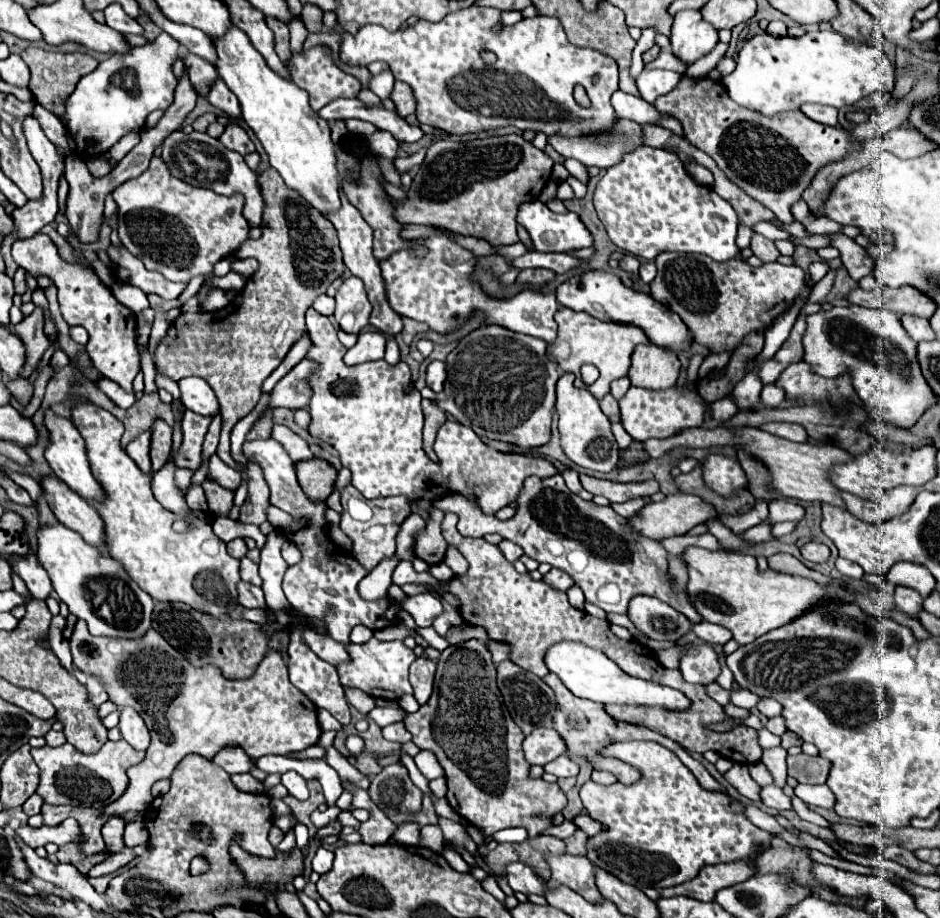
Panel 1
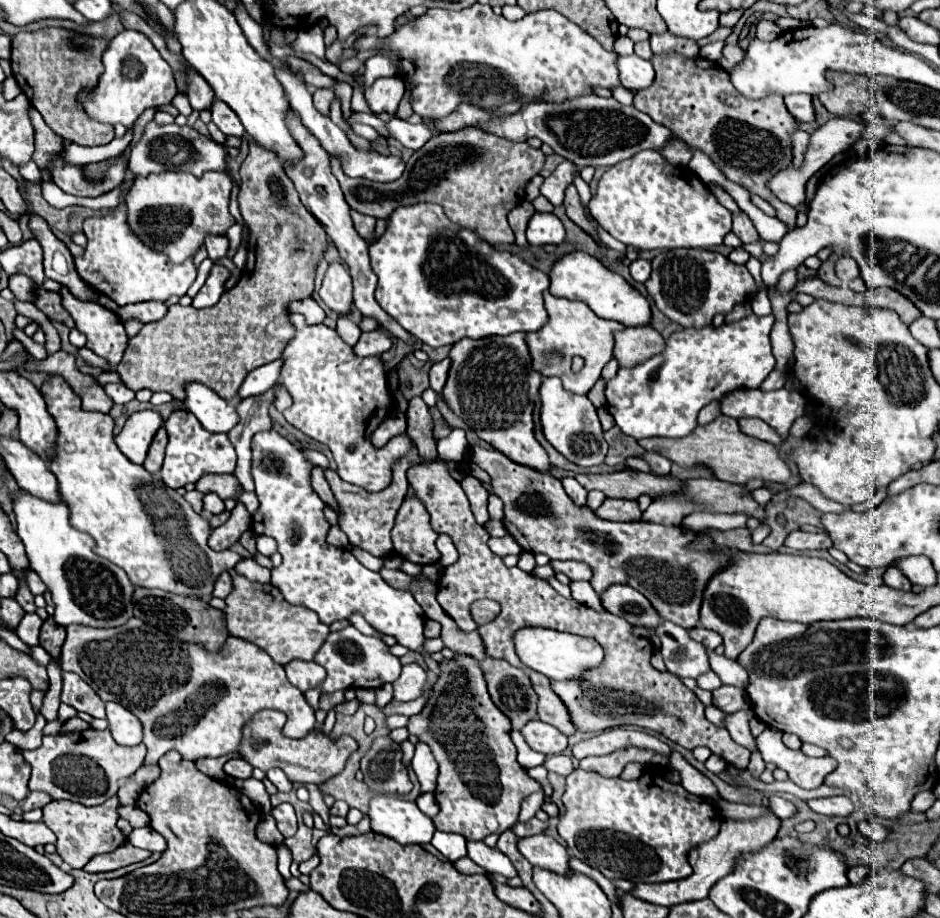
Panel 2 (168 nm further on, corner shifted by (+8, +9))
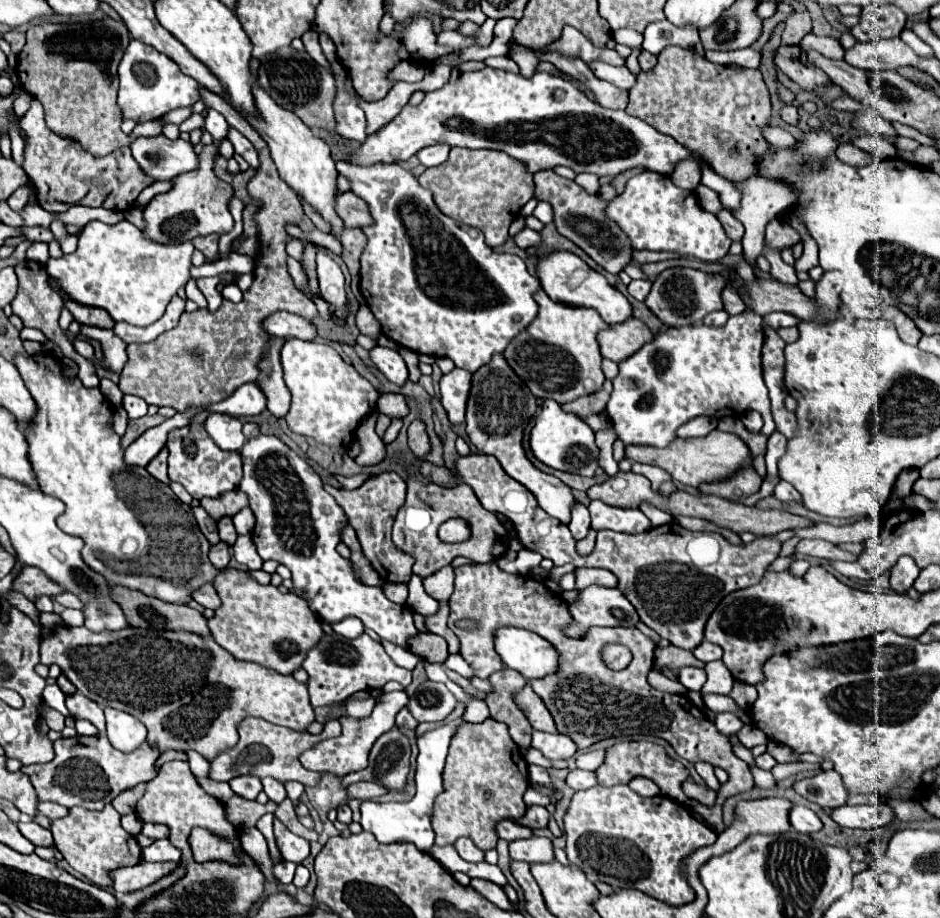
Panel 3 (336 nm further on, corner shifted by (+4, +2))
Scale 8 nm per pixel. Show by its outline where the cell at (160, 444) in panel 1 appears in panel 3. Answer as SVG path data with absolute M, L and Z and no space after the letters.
M163 447L159 451L159 455L153 457L151 463L147 465L147 471L161 483L169 483L169 477L167 477L167 455L169 455L169 451L167 451L167 447Z

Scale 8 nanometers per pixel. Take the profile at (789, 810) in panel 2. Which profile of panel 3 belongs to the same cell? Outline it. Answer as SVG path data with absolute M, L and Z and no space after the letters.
M793 805L791 807L791 811L789 811L789 823L799 833L815 833L815 831L819 831L823 827L819 817L811 809L801 807L801 805Z

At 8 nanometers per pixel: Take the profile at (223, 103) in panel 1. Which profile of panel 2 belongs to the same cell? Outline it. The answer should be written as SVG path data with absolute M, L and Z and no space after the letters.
M215 100L213 108L211 108L211 114L213 114L213 122L217 124L217 128L227 134L227 136L237 136L237 138L243 138L245 136L245 130L243 130L243 124L241 120L237 118L237 114L221 100Z

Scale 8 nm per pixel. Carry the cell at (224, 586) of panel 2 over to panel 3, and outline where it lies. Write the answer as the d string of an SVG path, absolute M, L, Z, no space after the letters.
M211 583L203 585L201 589L197 589L197 591L193 593L193 599L195 599L197 603L201 603L203 607L209 607L209 609L219 609L219 605L221 605L219 593L215 591L215 587L213 587Z

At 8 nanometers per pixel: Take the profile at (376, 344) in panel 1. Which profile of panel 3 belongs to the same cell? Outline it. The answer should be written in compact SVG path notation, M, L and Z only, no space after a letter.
M373 347L369 351L371 355L371 361L373 365L393 383L397 385L403 385L407 381L407 365L403 361L403 357L395 351L395 349L389 349L389 347Z

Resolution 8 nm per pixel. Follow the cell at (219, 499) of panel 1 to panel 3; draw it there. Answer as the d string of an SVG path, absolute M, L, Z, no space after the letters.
M221 517L219 521L217 521L217 529L219 529L219 537L221 537L221 541L225 541L225 543L229 543L229 545L233 545L235 543L235 539L237 539L237 531L235 531L235 527L233 527L233 521L231 521L231 517Z

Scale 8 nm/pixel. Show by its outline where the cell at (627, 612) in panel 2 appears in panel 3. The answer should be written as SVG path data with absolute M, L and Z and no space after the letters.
M587 587L579 599L569 605L573 625L565 631L569 637L581 637L589 627L635 627L639 615L619 589Z

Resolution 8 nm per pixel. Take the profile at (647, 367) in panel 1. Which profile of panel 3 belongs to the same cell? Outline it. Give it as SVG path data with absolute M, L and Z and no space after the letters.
M629 319L619 325L611 325L605 331L599 331L599 347L605 359L623 361L637 353L637 349L653 339L653 333L639 319Z

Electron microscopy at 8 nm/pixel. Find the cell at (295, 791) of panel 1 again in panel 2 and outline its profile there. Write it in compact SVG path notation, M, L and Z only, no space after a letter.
M271 768L271 770L267 770L265 776L267 776L275 786L277 786L279 792L289 792L289 790L293 788L291 782L289 782L289 778L287 778L279 768Z

